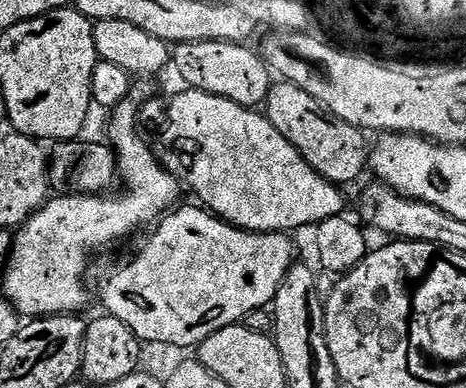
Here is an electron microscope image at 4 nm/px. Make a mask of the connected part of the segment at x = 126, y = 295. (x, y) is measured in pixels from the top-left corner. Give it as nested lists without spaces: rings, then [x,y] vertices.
[[[181,206],[165,214],[151,228],[152,236],[141,245],[140,252],[121,271],[110,272],[100,283],[103,310],[118,317],[118,321],[126,321],[141,343],[167,341],[185,349],[199,348],[210,333],[243,324],[250,313],[265,310],[275,300],[288,270],[297,262],[296,247],[287,234],[243,231],[203,206],[195,206]]]

